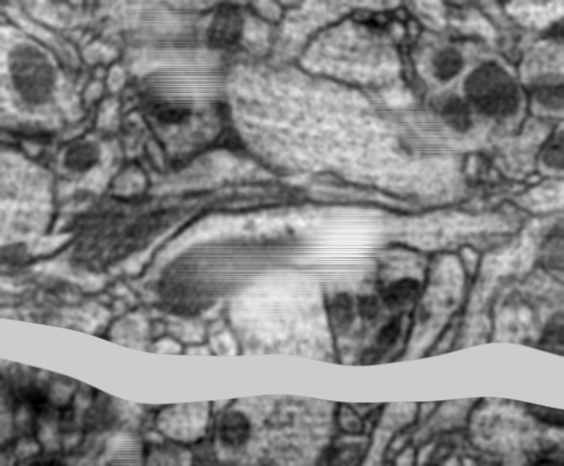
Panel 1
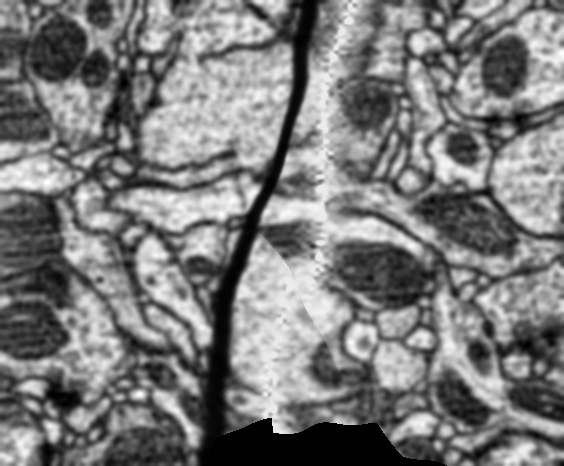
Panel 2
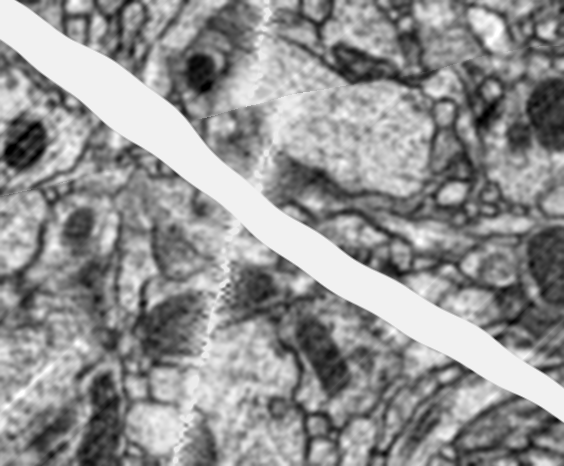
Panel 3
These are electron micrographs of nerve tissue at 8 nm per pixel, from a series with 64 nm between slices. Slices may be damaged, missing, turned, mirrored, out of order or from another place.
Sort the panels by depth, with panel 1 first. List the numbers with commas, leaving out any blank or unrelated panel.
1, 2, 3

